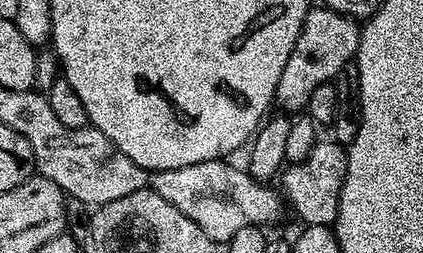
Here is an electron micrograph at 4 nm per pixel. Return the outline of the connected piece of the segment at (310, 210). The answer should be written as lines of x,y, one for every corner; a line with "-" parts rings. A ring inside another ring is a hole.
319,139
314,149
303,161
291,163
281,173
280,191
285,203
299,216
303,225
325,224
333,225
338,217
340,206
340,190
344,186
346,173
346,148
333,139

